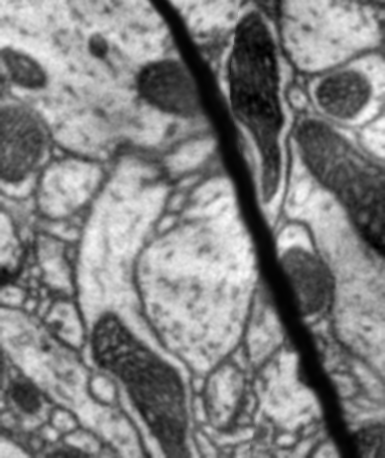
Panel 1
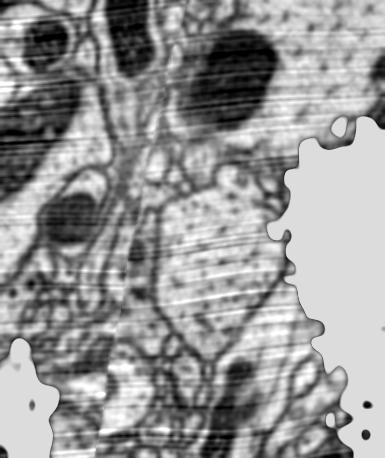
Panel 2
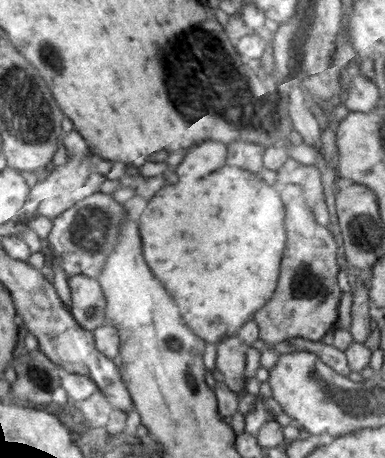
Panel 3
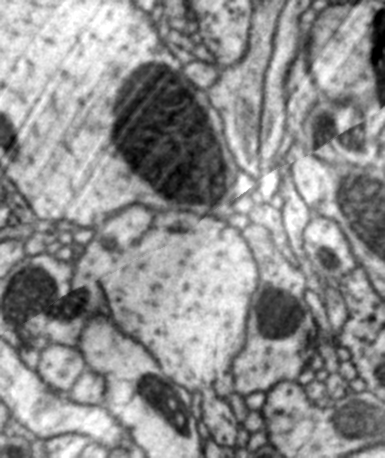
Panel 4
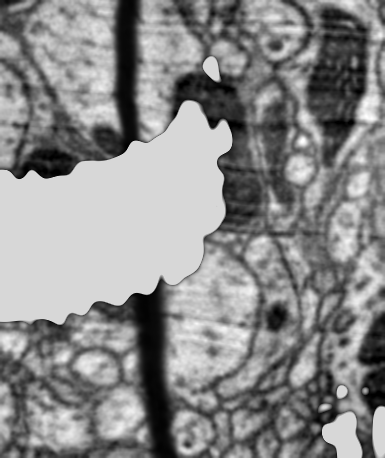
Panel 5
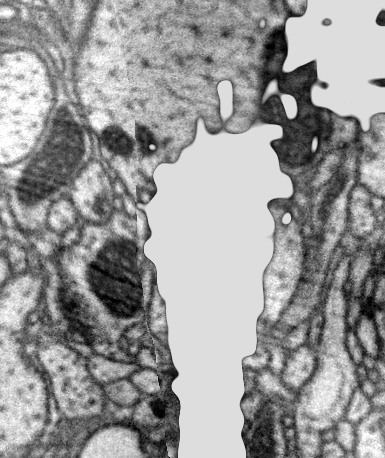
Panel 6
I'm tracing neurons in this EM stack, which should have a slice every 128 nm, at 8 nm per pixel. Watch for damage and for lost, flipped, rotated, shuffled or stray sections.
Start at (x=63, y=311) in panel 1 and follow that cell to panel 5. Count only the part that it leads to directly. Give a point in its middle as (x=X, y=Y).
(x=95, y=366)

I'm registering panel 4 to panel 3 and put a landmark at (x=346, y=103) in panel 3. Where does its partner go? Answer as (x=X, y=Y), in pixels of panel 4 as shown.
(x=272, y=152)

